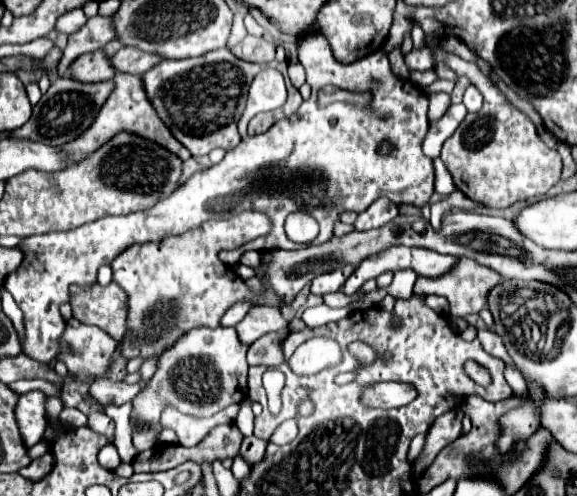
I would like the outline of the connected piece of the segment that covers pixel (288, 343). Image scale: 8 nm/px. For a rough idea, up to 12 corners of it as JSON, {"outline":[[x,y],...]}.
{"outline":[[321,329],[289,333],[283,341],[285,359],[307,339],[321,335]]}

